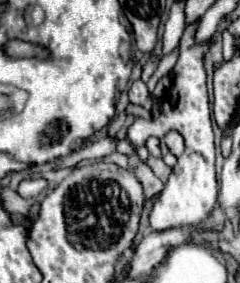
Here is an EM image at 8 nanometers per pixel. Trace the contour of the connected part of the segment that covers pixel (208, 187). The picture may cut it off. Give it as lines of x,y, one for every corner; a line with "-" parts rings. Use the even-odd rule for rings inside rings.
200,21
188,23
186,31
180,39
180,55
170,71
172,85
166,91
166,101
162,105
160,115
154,121
145,121
137,117
126,129
126,141
140,147
148,139
148,135
164,137
168,131
178,131
184,137
186,149
182,157
178,157
178,163
172,167
170,179
166,181
164,191
154,201
154,207
150,211
150,227
152,229
170,229
170,227
188,227
198,225
198,221
204,221
210,211
216,205
218,197
218,179
214,169
214,131
212,131
212,115
210,115
210,99
208,99
208,87
206,87
206,67
204,67
204,55
212,45
212,39
198,43
196,41
196,29

